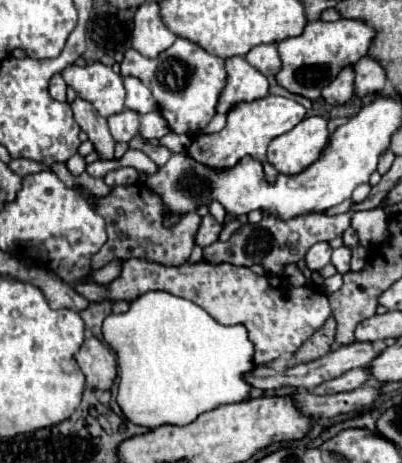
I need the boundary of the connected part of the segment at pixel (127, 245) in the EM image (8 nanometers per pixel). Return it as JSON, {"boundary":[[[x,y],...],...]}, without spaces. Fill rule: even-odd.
{"boundary":[[[142,184],[132,186],[114,186],[112,192],[106,198],[96,198],[96,212],[104,216],[108,240],[102,246],[102,250],[92,258],[92,270],[102,268],[110,260],[128,260],[128,258],[142,258],[150,262],[158,262],[164,266],[180,266],[188,262],[190,252],[194,248],[192,236],[196,234],[196,228],[200,226],[200,216],[196,212],[190,212],[184,216],[174,228],[164,228],[162,224],[162,202],[156,194],[150,192],[150,188]],[[98,256],[106,256],[108,260],[96,260]]]}

